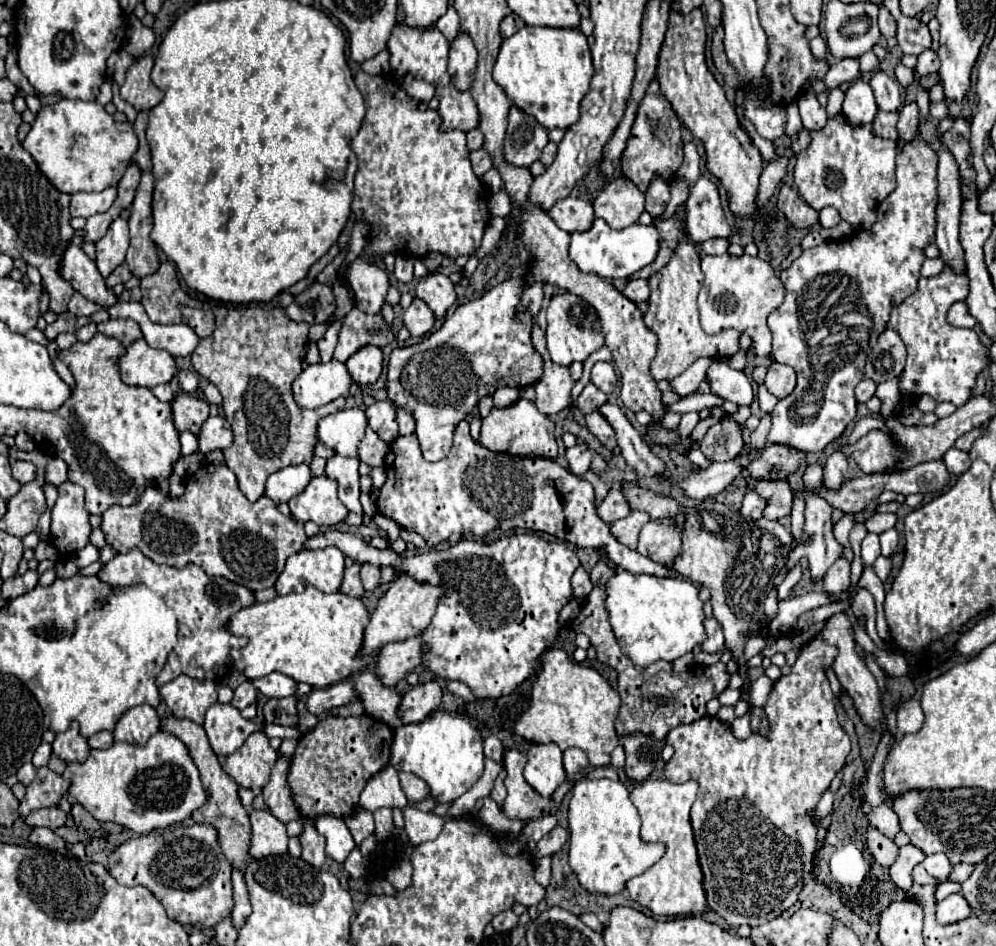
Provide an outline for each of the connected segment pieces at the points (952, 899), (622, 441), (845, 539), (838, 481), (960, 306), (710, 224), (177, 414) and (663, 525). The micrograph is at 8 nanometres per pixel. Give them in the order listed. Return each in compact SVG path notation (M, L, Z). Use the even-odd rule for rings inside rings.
M951 894L937 904L937 922L939 924L953 924L971 914L971 906L961 894Z
M603 404L599 412L615 428L621 454L629 468L633 468L639 476L661 476L665 472L665 462L651 452L651 448L643 442L641 434L631 426L619 406Z
M845 516L845 518L841 518L841 520L835 524L835 528L833 528L835 540L837 540L837 542L841 544L841 548L843 548L841 558L845 558L847 562L853 562L853 550L851 550L851 544L849 544L849 532L851 532L853 524L855 524L853 518Z
M837 448L825 464L825 486L829 490L839 490L841 484L845 482L845 474L847 474L847 456Z
M955 302L949 312L947 312L947 322L951 326L959 326L959 328L973 328L977 322L975 318L969 314L967 304L965 302Z
M697 180L691 188L687 204L687 232L693 242L701 244L711 238L727 238L731 226L725 222L717 186L711 180Z
M181 392L173 400L173 418L175 418L175 428L179 432L189 430L191 434L197 436L203 422L209 418L209 404L205 400L199 400L197 396Z
M675 516L673 520L659 520L647 522L639 532L639 546L637 552L659 562L659 564L673 564L673 558L681 550L681 538L677 524L683 516Z

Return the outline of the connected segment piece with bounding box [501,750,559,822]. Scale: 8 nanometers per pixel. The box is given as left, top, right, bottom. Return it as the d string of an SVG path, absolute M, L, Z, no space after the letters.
M505 750L503 752L505 762L505 804L501 812L509 818L531 822L535 818L543 818L545 814L555 814L559 810L559 802L555 802L551 796L545 798L539 792L535 792L523 778L523 768L527 764L527 754L519 750Z

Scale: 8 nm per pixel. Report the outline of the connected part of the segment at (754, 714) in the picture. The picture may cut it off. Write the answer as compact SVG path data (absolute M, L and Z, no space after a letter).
M749 702L749 714L751 714L751 730L753 730L755 734L765 736L767 730L769 730L769 720L767 720L765 710L759 708L759 706L753 706L753 704Z

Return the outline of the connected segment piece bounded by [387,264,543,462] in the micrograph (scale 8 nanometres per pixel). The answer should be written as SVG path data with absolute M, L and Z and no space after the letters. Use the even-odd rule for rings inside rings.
M527 264L485 296L461 304L437 332L419 344L395 348L389 356L389 400L399 408L407 406L415 414L415 434L423 456L431 462L449 454L455 426L475 410L479 398L501 386L535 384L543 374L541 356L531 342L533 318L527 312L517 314L515 308L523 292L523 270L527 270Z

